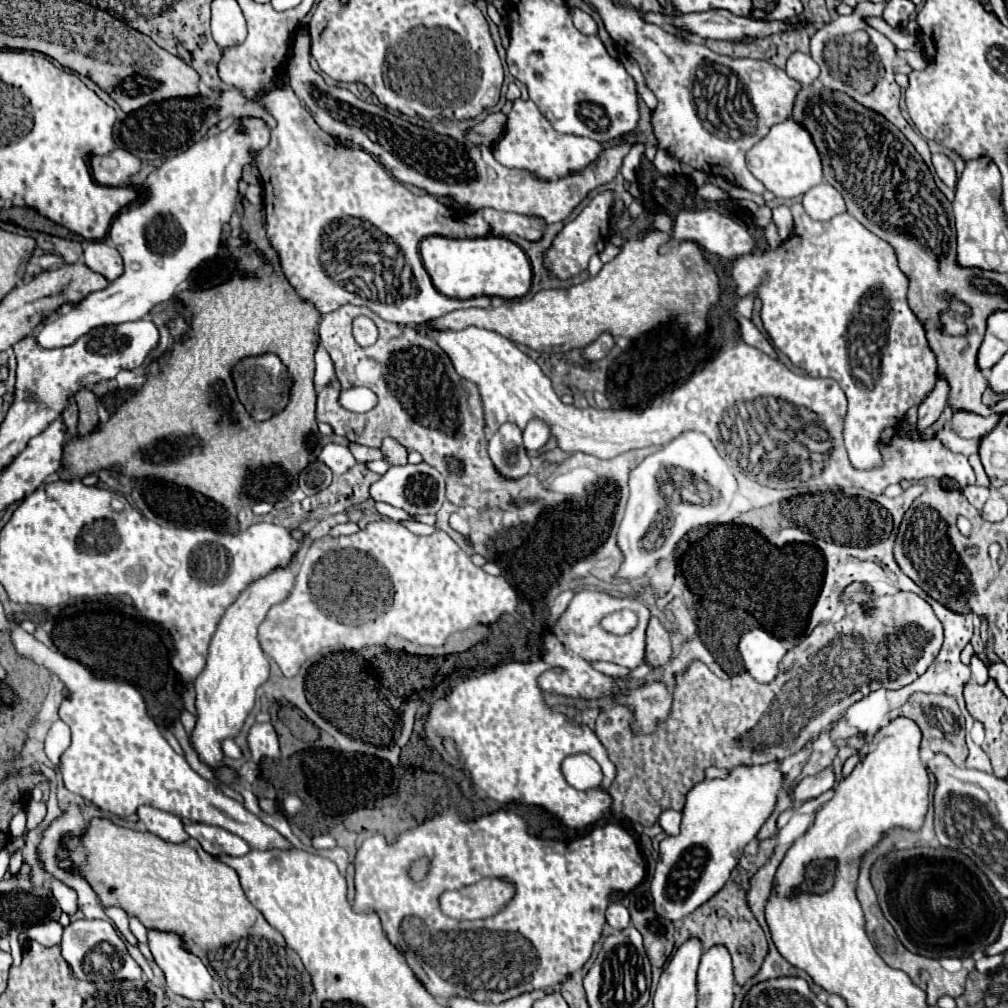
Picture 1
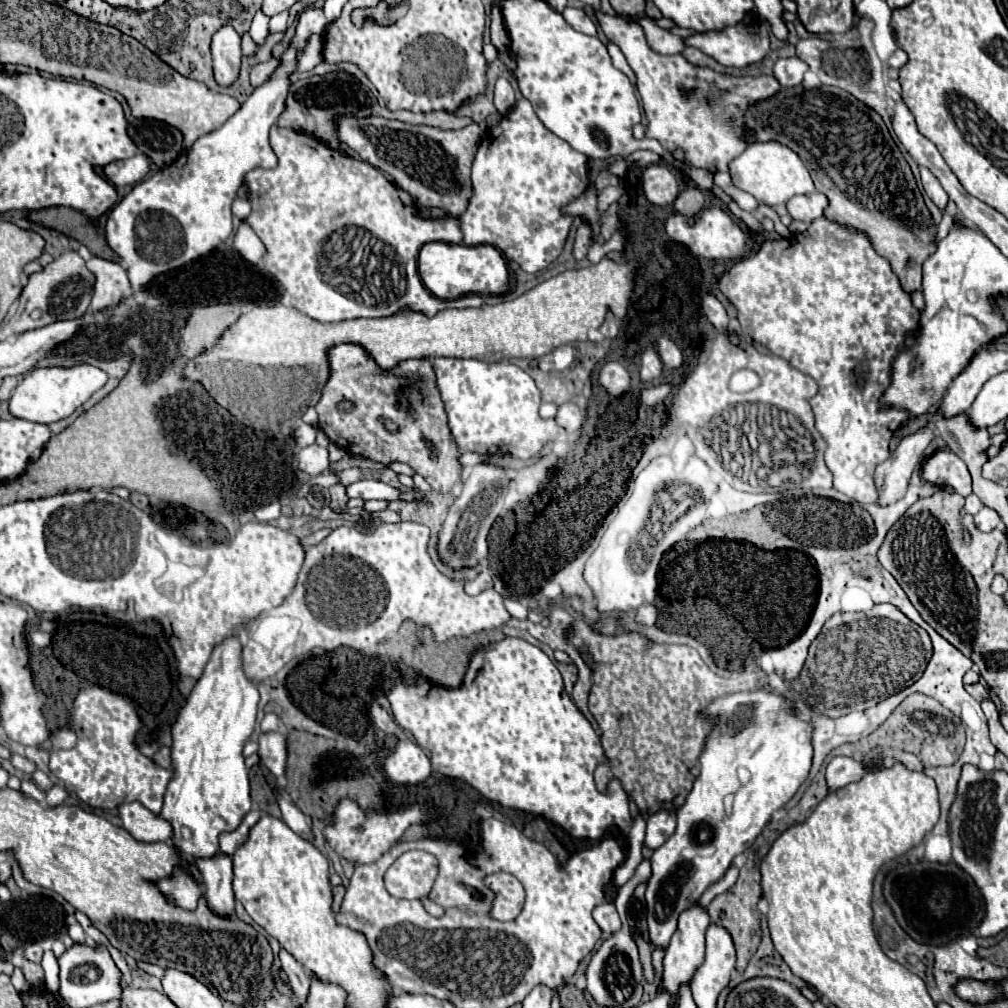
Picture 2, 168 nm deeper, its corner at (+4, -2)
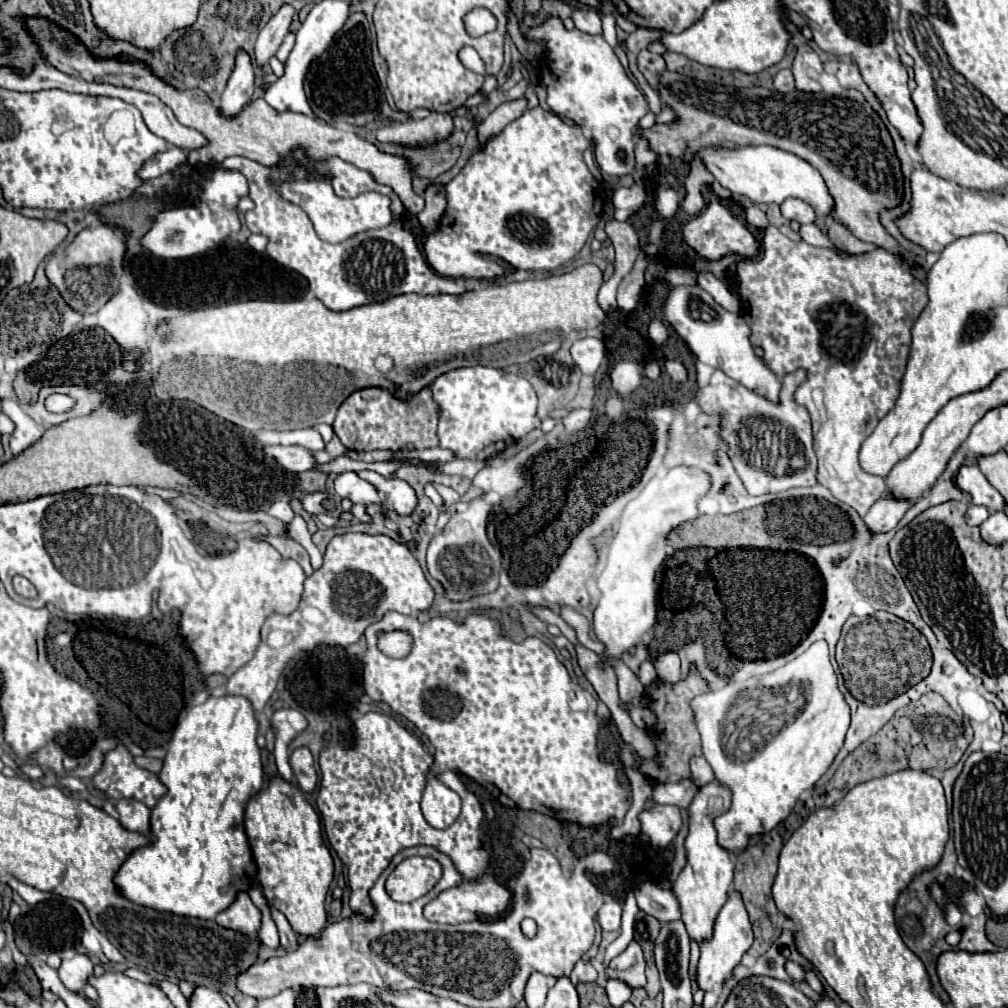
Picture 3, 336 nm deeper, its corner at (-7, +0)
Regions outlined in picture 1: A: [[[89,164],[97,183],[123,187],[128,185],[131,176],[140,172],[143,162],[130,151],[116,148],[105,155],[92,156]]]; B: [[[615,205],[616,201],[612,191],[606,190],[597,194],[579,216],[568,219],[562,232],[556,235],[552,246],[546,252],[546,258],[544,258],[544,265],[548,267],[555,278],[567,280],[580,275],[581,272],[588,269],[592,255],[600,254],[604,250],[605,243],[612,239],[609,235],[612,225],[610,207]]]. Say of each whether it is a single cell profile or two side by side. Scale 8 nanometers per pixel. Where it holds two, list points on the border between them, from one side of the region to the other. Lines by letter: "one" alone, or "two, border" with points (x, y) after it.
A: one
B: one

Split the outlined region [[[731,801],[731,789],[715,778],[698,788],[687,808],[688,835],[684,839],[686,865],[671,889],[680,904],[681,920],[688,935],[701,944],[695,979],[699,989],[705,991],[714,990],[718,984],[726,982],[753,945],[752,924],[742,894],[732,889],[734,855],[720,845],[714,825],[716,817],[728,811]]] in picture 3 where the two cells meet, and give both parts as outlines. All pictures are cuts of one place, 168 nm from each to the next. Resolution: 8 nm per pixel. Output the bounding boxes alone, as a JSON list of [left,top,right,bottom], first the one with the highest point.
[[671,778,734,944],[695,889,753,991]]

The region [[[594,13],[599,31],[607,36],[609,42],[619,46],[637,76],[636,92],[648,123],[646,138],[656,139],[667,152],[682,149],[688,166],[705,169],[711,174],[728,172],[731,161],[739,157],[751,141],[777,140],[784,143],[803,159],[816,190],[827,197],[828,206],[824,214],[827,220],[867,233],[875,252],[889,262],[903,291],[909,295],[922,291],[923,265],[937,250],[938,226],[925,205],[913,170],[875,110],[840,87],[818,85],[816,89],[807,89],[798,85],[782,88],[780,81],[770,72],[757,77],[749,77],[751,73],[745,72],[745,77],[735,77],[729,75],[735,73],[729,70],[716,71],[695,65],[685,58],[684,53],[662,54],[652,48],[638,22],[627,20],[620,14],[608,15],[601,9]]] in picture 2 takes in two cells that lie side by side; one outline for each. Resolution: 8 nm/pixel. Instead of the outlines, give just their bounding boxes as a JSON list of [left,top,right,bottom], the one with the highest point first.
[[594,9,782,174],[746,85,938,295]]

